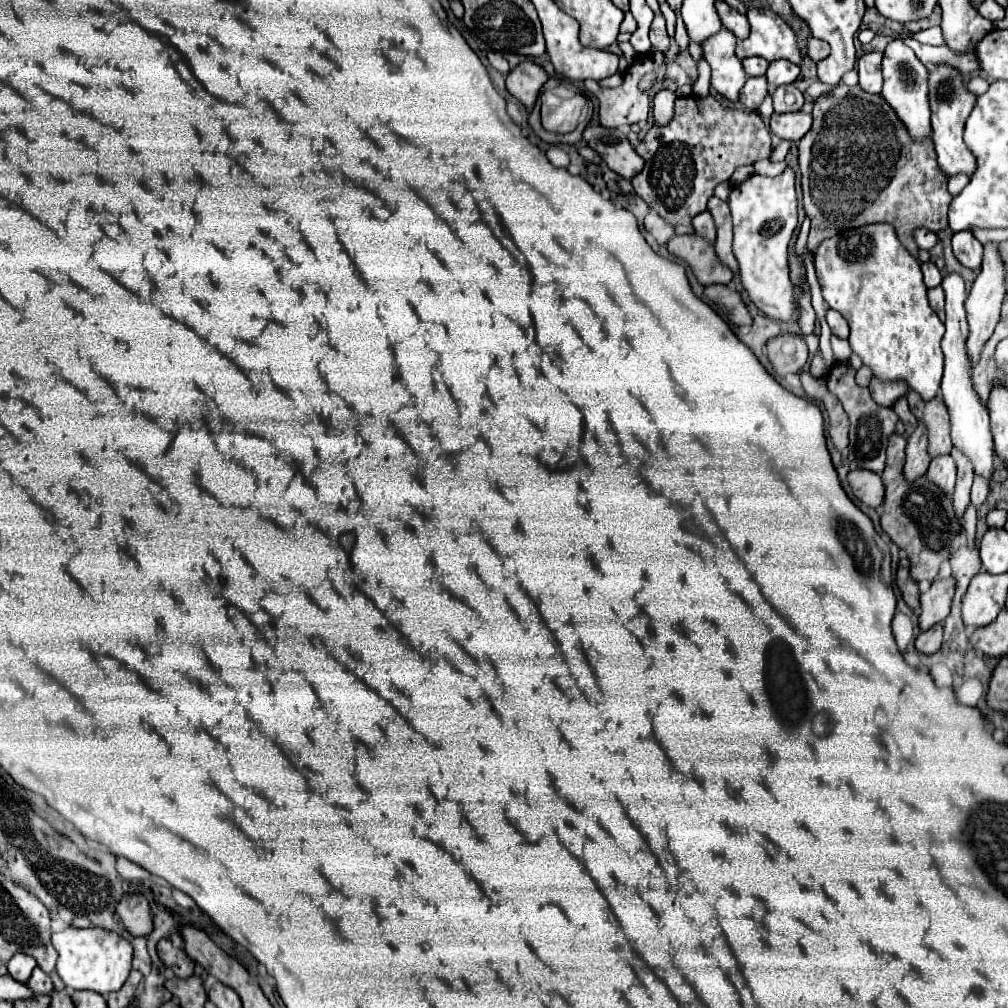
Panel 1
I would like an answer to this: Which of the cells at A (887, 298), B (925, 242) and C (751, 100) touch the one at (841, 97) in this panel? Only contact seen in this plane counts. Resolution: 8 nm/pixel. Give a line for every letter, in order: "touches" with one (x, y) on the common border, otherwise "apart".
A: touches (870, 224)
B: touches (917, 229)
C: apart

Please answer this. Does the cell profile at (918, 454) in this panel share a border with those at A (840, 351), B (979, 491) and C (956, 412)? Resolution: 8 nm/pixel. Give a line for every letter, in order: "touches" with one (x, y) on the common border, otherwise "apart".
A: apart
B: apart
C: apart

